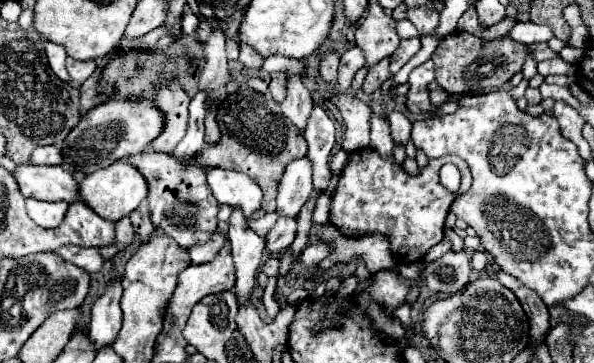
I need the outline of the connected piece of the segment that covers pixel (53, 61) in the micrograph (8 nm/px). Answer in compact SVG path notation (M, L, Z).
M45 41L45 53L49 59L49 65L53 69L53 73L61 79L61 81L69 81L69 73L65 69L65 59L67 59L67 49L63 45L57 45L53 41Z

